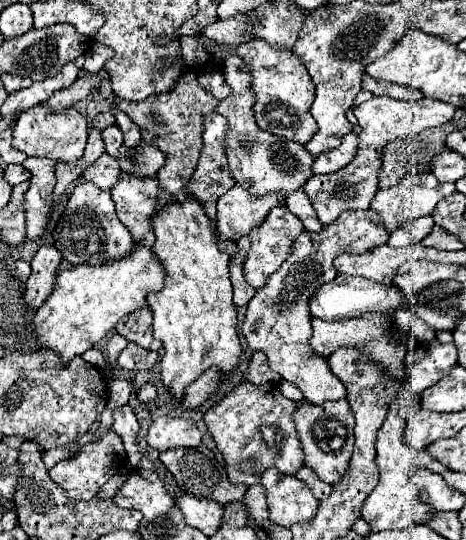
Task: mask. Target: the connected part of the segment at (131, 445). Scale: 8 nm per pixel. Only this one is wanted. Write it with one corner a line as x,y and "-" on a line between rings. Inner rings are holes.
125,404
113,412
113,426
111,428
123,438
123,444
127,450
127,466
133,470
137,466
137,462
141,460
141,450
137,444
139,422
137,422
129,404

